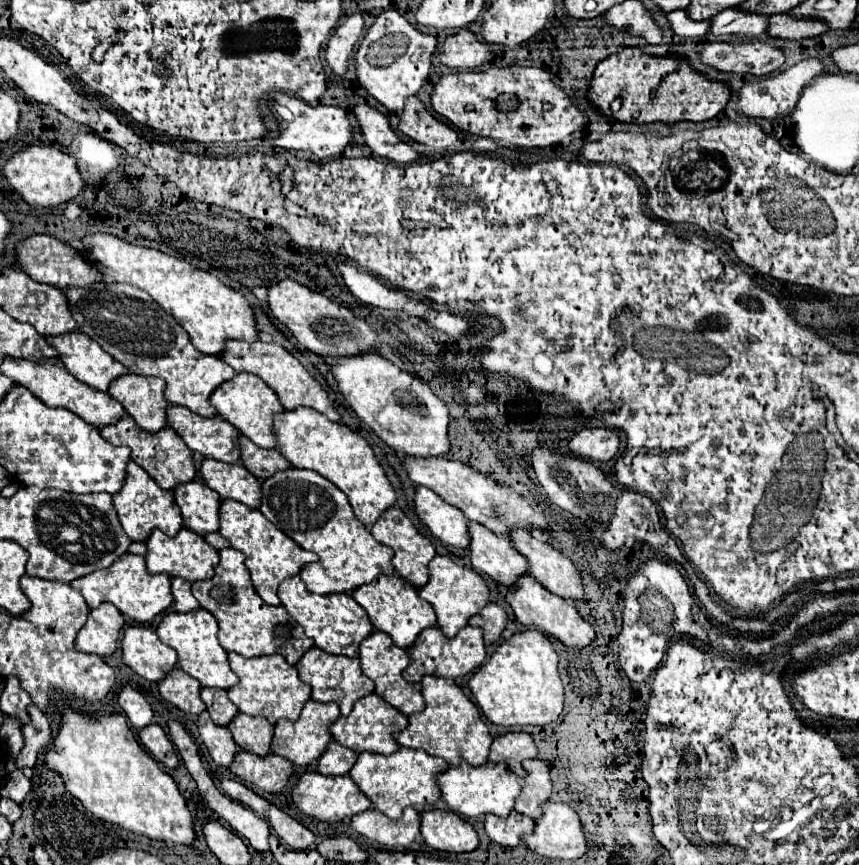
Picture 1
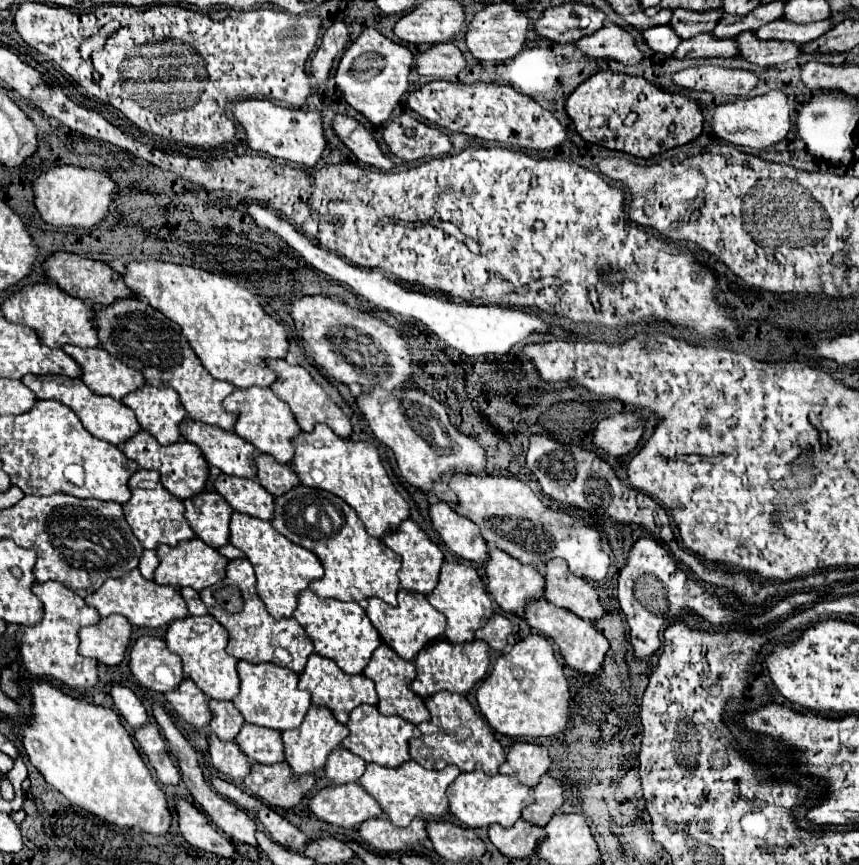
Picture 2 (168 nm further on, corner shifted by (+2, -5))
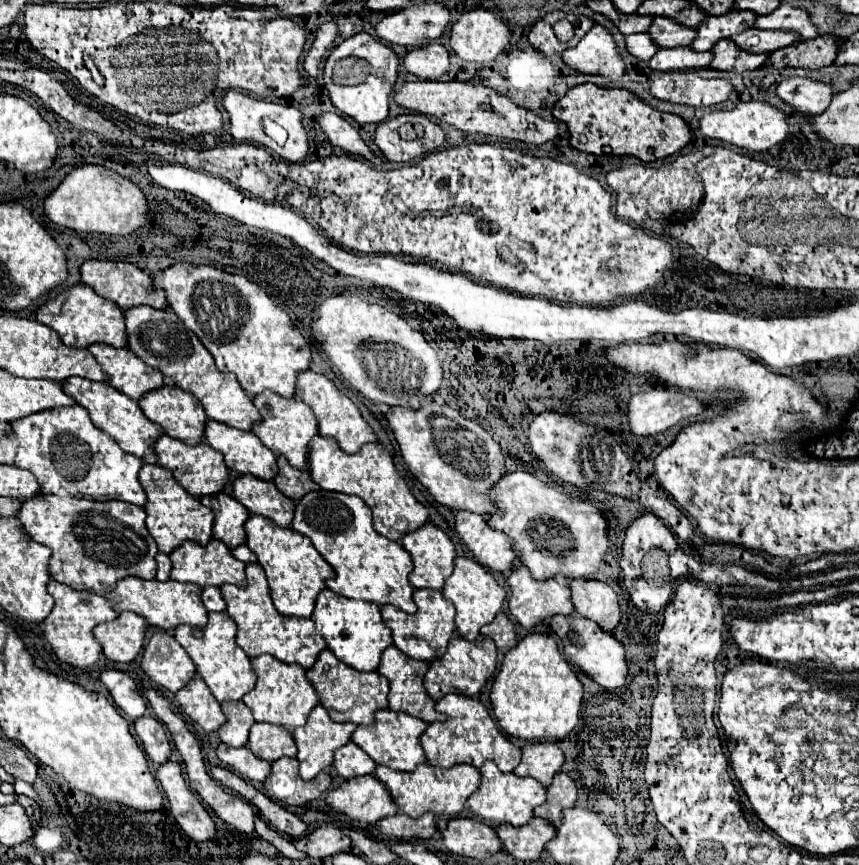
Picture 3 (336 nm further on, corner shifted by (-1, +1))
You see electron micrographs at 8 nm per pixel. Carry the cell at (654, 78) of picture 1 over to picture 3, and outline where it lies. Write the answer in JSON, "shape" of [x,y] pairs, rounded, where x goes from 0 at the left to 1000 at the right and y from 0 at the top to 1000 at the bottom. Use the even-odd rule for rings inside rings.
{"shape":[[[678,97],[661,104],[645,123],[645,136],[661,146],[664,169],[685,178],[738,180],[747,187],[764,187],[789,176],[806,160],[803,146],[787,132],[775,132],[757,125],[731,104],[698,102],[694,97]]]}

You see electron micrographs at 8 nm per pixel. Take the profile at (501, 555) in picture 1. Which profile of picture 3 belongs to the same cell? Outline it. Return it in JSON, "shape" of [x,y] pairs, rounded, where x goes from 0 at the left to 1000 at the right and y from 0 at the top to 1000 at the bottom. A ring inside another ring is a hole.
{"shape":[[[601,654],[594,666],[589,668],[591,677],[594,677],[594,708],[596,712],[605,719],[608,726],[617,728],[631,719],[638,719],[638,714],[647,712],[647,710],[657,710],[657,712],[666,712],[668,710],[668,698],[666,698],[666,684],[661,680],[661,675],[657,677],[650,668],[640,668],[636,673],[619,668],[619,664],[615,661],[612,654]]]}

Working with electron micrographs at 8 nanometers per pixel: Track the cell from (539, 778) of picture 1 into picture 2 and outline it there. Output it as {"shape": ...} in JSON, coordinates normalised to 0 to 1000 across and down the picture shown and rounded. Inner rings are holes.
{"shape":[[[630,897],[630,904],[620,911],[620,920],[623,920],[623,927],[609,936],[607,946],[625,955],[634,955],[658,925],[655,911],[653,911],[653,927],[651,927],[651,904],[646,899]]]}

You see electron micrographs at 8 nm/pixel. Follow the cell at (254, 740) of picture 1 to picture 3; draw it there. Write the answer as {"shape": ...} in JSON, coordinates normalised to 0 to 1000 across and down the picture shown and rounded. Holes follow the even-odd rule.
{"shape":[[[296,837],[289,865],[305,879],[321,881],[328,874],[345,874],[345,858],[338,844],[319,837]]]}

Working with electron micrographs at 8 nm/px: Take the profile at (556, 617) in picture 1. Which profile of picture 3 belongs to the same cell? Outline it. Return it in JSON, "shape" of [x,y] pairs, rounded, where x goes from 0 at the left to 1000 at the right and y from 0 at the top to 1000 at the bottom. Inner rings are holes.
{"shape":[[[645,712],[640,717],[640,726],[654,740],[657,758],[666,770],[673,770],[703,798],[717,798],[726,791],[726,786],[731,782],[729,754],[726,754],[724,742],[719,742],[712,733],[703,731],[694,719],[689,719],[685,714],[675,714],[675,712]]]}

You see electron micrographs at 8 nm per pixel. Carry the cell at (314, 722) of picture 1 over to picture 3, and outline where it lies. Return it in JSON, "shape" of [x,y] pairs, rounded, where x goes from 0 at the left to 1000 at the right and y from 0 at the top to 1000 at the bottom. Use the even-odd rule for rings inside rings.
{"shape":[[[368,816],[359,835],[342,844],[342,855],[347,862],[347,881],[349,897],[354,902],[363,902],[370,892],[386,886],[389,867],[405,860],[414,837],[393,837],[386,835],[377,816]]]}

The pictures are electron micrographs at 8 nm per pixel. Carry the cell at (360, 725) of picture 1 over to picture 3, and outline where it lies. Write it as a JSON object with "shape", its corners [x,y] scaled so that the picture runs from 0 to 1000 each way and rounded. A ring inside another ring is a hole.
{"shape":[[[442,821],[438,823],[438,835],[431,839],[417,839],[410,849],[410,858],[414,858],[438,883],[452,886],[456,890],[470,890],[480,892],[487,883],[496,881],[494,867],[489,862],[489,851],[498,842],[494,832],[487,832],[470,823],[456,823],[456,821]]]}

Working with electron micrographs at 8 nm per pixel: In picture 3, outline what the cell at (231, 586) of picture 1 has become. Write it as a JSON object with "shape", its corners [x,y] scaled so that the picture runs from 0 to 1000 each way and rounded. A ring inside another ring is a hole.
{"shape":[[[289,652],[286,668],[289,668],[286,680],[272,675],[261,675],[256,680],[261,694],[265,696],[263,708],[277,721],[277,735],[275,735],[277,747],[289,756],[289,761],[298,761],[303,756],[317,756],[326,765],[349,768],[356,775],[363,772],[370,756],[382,749],[373,731],[368,731],[366,719],[361,714],[335,714],[321,708],[314,691],[314,677],[310,673],[310,664],[303,652]]]}

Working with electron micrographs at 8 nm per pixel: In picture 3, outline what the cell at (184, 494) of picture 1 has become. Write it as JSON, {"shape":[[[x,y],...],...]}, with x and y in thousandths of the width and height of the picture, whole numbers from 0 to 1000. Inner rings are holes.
{"shape":[[[256,569],[249,573],[233,576],[249,592],[249,622],[261,627],[265,634],[275,634],[286,627],[284,606],[291,599],[291,592],[270,573]]]}

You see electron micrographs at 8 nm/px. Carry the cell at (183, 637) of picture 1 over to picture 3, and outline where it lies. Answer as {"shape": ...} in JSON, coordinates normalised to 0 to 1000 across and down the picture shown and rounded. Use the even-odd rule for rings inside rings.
{"shape":[[[263,708],[242,710],[242,721],[235,726],[207,724],[203,728],[203,735],[219,754],[219,758],[226,763],[228,777],[242,791],[244,800],[254,812],[282,809],[282,805],[298,793],[298,777],[293,772],[293,765],[284,756],[284,751],[275,745],[275,721],[268,717]]]}

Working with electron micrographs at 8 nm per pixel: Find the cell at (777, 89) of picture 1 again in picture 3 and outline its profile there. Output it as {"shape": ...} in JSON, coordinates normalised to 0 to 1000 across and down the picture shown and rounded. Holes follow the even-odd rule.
{"shape":[[[866,118],[866,120],[859,120],[854,127],[820,132],[815,136],[815,153],[817,157],[829,162],[847,164],[852,169],[875,173],[875,176],[887,176],[908,166],[915,160],[917,143],[915,143],[915,134],[906,125],[892,118]]]}

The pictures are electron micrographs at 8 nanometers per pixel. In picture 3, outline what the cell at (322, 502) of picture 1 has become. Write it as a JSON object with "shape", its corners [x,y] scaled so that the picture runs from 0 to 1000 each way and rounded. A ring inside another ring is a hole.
{"shape":[[[359,569],[347,578],[342,590],[340,610],[363,624],[373,643],[389,657],[391,668],[382,671],[382,680],[396,689],[414,691],[424,696],[438,696],[442,701],[459,701],[475,710],[484,708],[480,694],[480,677],[475,664],[480,661],[477,640],[468,629],[445,622],[433,608],[433,590],[417,573],[391,569]]]}

